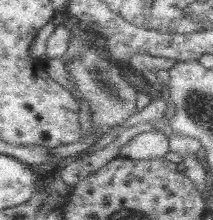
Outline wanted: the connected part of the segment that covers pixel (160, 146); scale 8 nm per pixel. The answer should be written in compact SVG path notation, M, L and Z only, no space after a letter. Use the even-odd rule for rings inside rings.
M163 131L144 132L120 148L118 158L158 159L168 153L168 137Z

